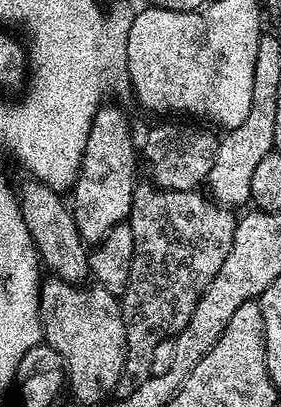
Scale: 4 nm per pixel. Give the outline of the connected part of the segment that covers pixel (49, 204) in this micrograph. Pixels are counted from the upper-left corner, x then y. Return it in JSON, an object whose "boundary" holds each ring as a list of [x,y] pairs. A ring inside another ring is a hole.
{"boundary":[[[25,179],[19,185],[21,214],[31,231],[33,242],[37,245],[37,256],[41,264],[52,276],[59,277],[72,285],[85,285],[90,280],[89,254],[87,243],[79,235],[79,227],[75,227],[72,208],[67,204],[60,192],[36,179]]]}

